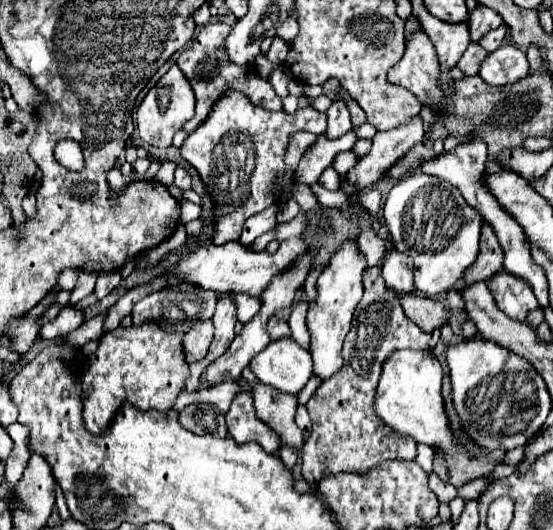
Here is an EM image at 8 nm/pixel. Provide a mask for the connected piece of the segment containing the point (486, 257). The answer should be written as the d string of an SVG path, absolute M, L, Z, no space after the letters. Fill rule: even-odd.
M482 226L482 236L480 236L480 254L478 260L464 272L466 284L474 282L488 282L494 274L498 274L502 268L502 248L498 248L498 240L494 232L490 232L490 226Z

